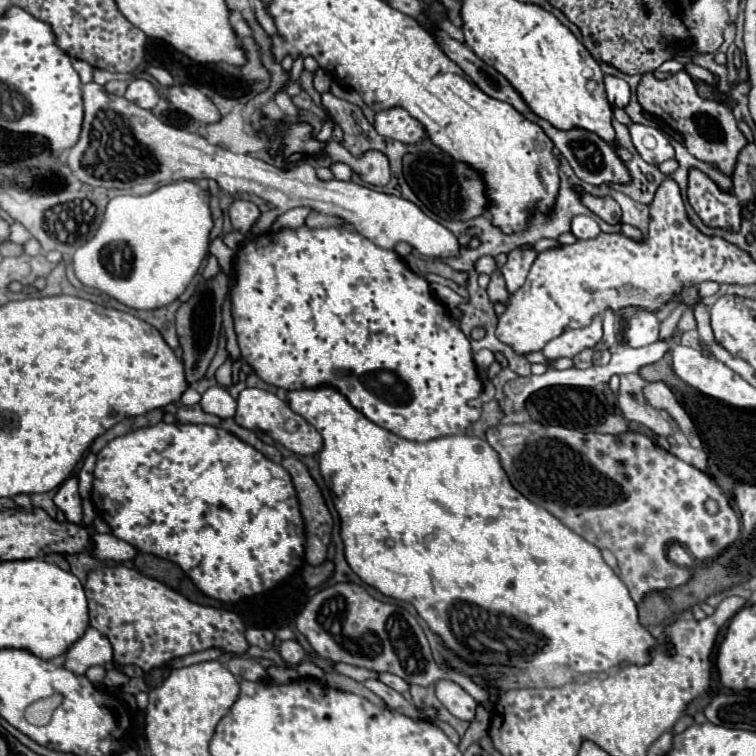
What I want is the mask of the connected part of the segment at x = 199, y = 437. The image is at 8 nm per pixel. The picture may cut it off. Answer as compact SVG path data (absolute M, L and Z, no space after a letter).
M159 422L155 426L139 428L139 430L133 430L129 434L113 438L97 454L91 502L97 508L97 512L101 512L101 518L111 526L111 530L117 538L133 544L139 552L155 554L159 558L167 558L167 560L179 564L201 592L205 592L211 598L217 598L221 602L239 602L241 598L263 594L265 590L271 590L277 582L285 580L287 576L291 576L295 572L295 566L291 566L291 564L303 564L305 530L301 524L301 512L297 508L297 494L293 492L293 482L289 480L289 474L285 472L285 468L281 464L271 462L259 450L255 450L253 446L245 444L235 434L231 434L219 426Z

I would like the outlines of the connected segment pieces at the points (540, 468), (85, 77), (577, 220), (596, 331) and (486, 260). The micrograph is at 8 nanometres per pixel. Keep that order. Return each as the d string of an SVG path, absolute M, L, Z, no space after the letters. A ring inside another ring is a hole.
M525 422L525 424L499 424L495 428L491 428L487 432L487 442L493 446L493 450L501 456L501 464L511 480L511 484L527 498L531 500L533 504L545 508L547 512L551 512L555 518L559 518L567 528L571 528L573 532L577 532L581 538L585 538L587 542L595 544L599 550L611 550L619 562L619 572L625 572L625 580L623 584L629 588L629 594L635 602L641 602L645 594L649 594L651 590L665 590L665 588L675 588L675 586L681 586L685 584L689 578L691 578L691 572L687 568L681 568L677 564L673 564L669 558L667 558L667 548L669 544L673 542L679 542L681 546L685 546L697 560L707 560L707 558L713 558L717 556L721 550L725 550L729 544L733 544L737 538L739 538L739 530L741 530L741 520L737 516L737 512L733 510L733 506L729 504L727 496L721 492L721 488L717 486L715 480L711 480L705 472L697 470L695 466L679 460L677 456L669 454L667 450L663 450L657 440L645 436L645 434L639 434L639 432L623 432L623 434L617 434L617 436L611 436L611 434L595 434L595 432L589 432L589 434L581 434L579 430L569 430L569 428L563 428L563 426L543 426L539 422ZM707 500L715 500L717 506L719 506L719 512L717 514L709 514L705 510L705 502Z
M74 59L72 64L79 74L82 83L86 84L93 80L94 68L87 64L87 62L79 59Z
M575 216L571 220L571 232L573 232L575 238L581 240L581 238L593 238L601 230L599 230L599 226L597 226L597 222L593 218L589 218L589 216Z
M595 316L595 320L587 328L565 330L561 336L547 342L543 348L543 354L545 354L545 358L551 358L551 360L573 358L581 350L595 346L601 340L601 336L603 336L601 316Z
M483 256L477 260L477 270L483 274L493 274L497 270L497 262L493 256Z

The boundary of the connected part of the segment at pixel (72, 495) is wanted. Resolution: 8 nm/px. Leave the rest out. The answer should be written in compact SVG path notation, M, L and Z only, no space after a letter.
M69 476L69 478L59 486L59 490L57 490L55 498L53 498L55 504L57 504L57 508L65 512L67 520L69 520L69 522L75 522L75 524L79 524L81 518L83 518L81 496L79 496L79 492L77 492L77 484L79 484L77 476Z

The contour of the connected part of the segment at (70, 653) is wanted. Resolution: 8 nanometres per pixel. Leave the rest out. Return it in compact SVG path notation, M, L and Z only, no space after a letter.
M91 626L63 654L63 666L79 676L83 676L91 666L103 666L111 660L113 660L113 648L109 640L105 640L105 636L101 636L101 632L97 632Z

